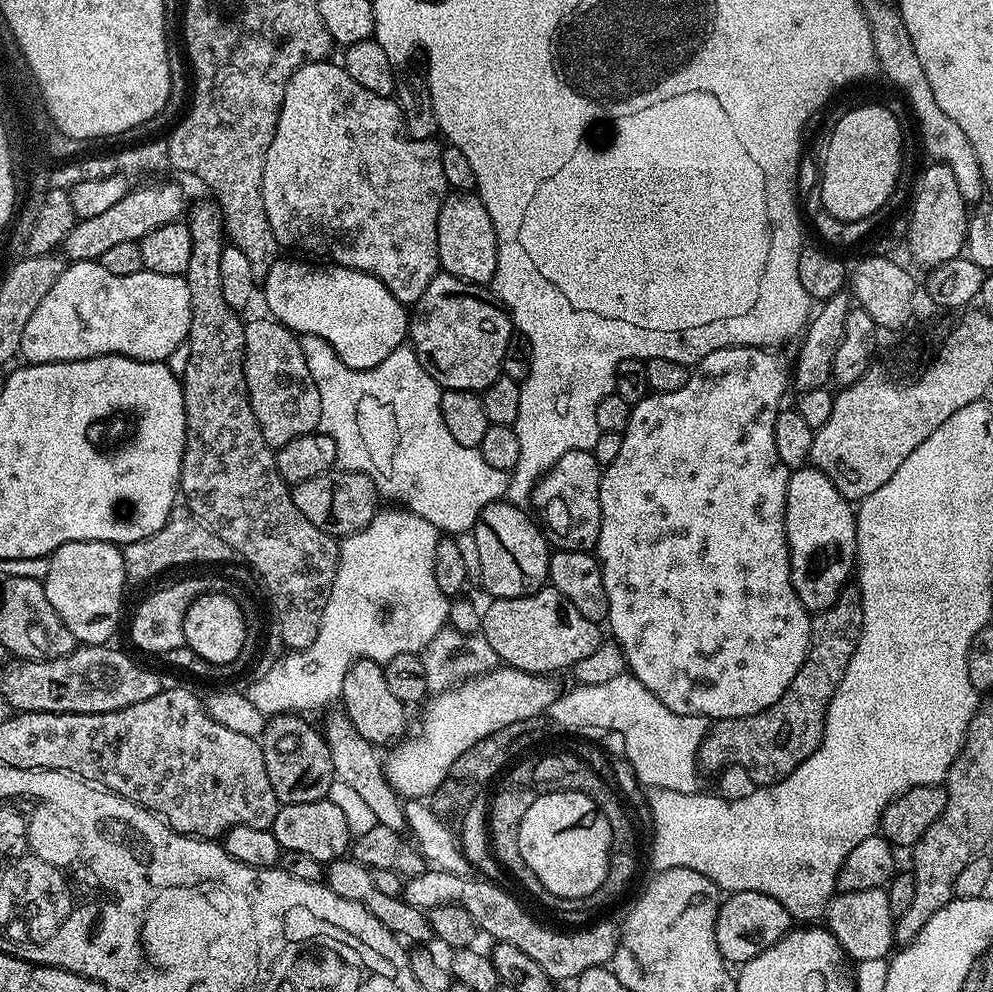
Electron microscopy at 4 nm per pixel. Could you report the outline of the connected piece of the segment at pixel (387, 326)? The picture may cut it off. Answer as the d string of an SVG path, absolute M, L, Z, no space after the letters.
M278 258L270 266L270 270L262 277L262 300L264 296L264 304L267 315L273 320L279 320L280 323L285 324L286 327L291 328L297 334L304 336L317 336L326 342L330 342L330 346L334 350L334 354L338 354L338 358L342 358L342 362L346 362L346 366L351 368L373 368L378 366L388 357L399 344L405 343L408 340L408 317L410 315L409 309L398 298L394 298L394 294L390 294L390 290L386 290L386 286L382 286L382 282L378 278L374 278L365 272L359 270L350 270L349 268L342 268L339 266L325 266L320 262L312 262L316 264L307 264L304 260L284 260L285 258Z

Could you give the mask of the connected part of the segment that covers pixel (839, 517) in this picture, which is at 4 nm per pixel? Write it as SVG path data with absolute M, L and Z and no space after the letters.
M814 467L795 469L786 490L786 538L792 585L809 613L828 608L849 583L856 563L856 514L853 505Z

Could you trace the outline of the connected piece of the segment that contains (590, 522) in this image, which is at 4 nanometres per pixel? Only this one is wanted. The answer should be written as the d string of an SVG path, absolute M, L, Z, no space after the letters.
M570 450L554 462L554 466L546 472L532 491L531 507L536 507L535 515L542 525L542 531L548 538L548 543L556 550L578 550L586 552L595 549L600 533L600 478L602 466L592 457L591 452Z

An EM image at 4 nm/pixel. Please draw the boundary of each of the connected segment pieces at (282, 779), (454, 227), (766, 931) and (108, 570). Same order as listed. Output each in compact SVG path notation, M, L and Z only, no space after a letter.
M289 713L273 716L264 725L262 747L266 758L266 774L270 774L270 786L280 805L325 799L335 779L328 744L323 735L305 720L297 713Z
M475 191L445 195L438 210L438 258L441 269L454 278L462 278L481 286L491 285L494 270L498 266L494 222L490 222L490 214L486 214L486 204L480 201Z
M734 892L721 903L716 923L718 950L732 966L742 966L750 958L758 958L762 950L770 950L793 927L786 906L761 892Z
M79 540L66 542L58 546L48 561L48 573L43 580L46 598L50 598L50 606L58 610L58 618L66 622L70 634L81 645L108 644L120 624L120 611L124 608L124 584L129 583L124 569L124 554L121 545L102 542L101 540Z

